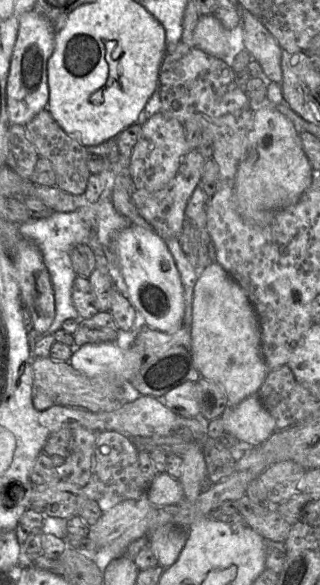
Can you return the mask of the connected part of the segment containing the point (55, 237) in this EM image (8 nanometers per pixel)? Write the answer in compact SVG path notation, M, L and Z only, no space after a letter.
M87 204L82 206L80 209L74 212L52 212L49 216L37 219L29 219L25 223L19 224L19 233L22 239L29 240L39 249L43 262L50 275L53 292L54 292L54 302L55 302L55 315L54 319L48 328L46 333L53 334L58 329L62 328L62 323L69 318L76 319L79 323L80 318L78 312L76 311L72 302L72 284L77 276L73 270L71 259L70 259L70 249L73 245L77 243L87 243L89 244L90 238L93 235L93 230L95 228L95 207L93 204Z

